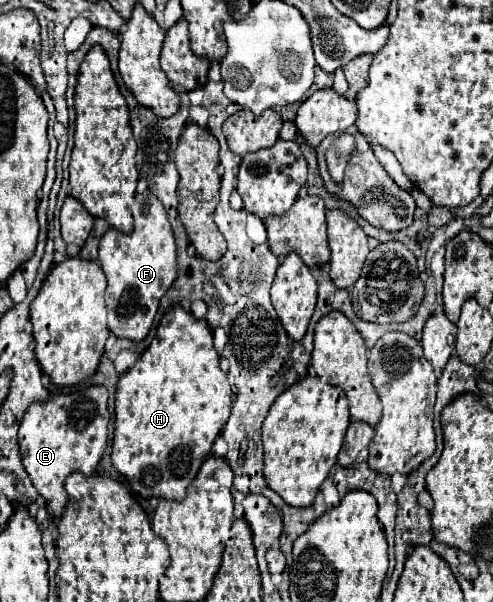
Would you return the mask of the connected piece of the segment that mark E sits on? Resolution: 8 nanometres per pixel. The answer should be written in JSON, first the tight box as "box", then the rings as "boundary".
{"box":[19,385,107,517],"boundary":[[[91,385],[91,393],[55,393],[45,401],[35,401],[23,415],[19,425],[19,447],[23,465],[31,477],[39,495],[45,497],[49,511],[61,517],[67,505],[65,479],[73,471],[93,475],[107,445],[107,389],[103,385]]]}

